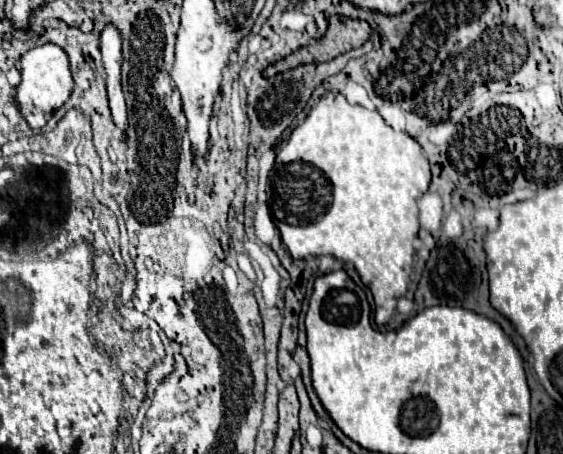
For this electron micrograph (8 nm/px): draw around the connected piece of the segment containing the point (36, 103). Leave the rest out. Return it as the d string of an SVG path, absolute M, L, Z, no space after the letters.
M42 44L28 50L22 56L20 72L22 72L22 84L16 88L16 102L30 128L40 130L50 120L50 112L58 110L74 90L74 78L70 74L70 58L60 46Z

